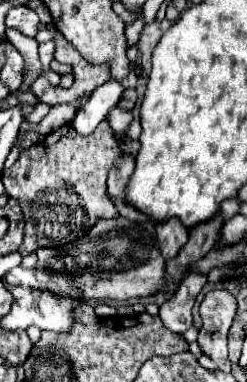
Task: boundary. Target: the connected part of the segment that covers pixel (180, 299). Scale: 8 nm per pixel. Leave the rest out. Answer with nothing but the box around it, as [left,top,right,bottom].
[159,272,207,334]

